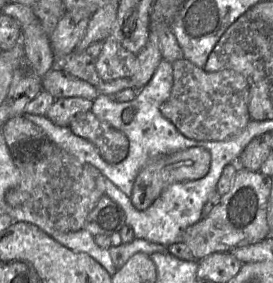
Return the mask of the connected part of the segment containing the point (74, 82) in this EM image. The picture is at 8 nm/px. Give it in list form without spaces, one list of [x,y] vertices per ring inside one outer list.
[[[57,67],[52,68],[46,73],[43,77],[42,87],[55,100],[59,98],[79,97],[93,102],[98,96],[96,86],[69,76]]]

